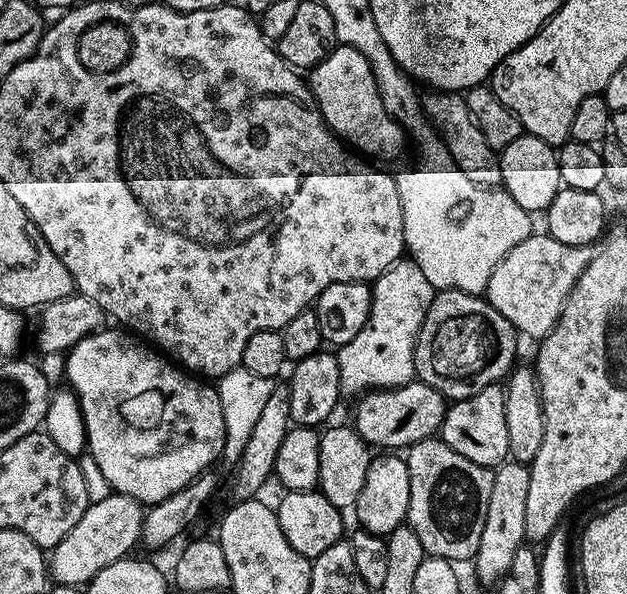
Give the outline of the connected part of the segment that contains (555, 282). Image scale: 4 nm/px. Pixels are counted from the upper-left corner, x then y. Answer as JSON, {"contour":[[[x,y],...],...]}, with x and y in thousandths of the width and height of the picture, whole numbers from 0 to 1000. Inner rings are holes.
{"contour":[[[850,396],[833,402],[788,449],[778,471],[775,505],[818,547],[825,562],[866,571],[890,544],[903,503],[915,476],[941,443],[946,421],[928,412],[890,409],[890,402],[872,396]]]}

